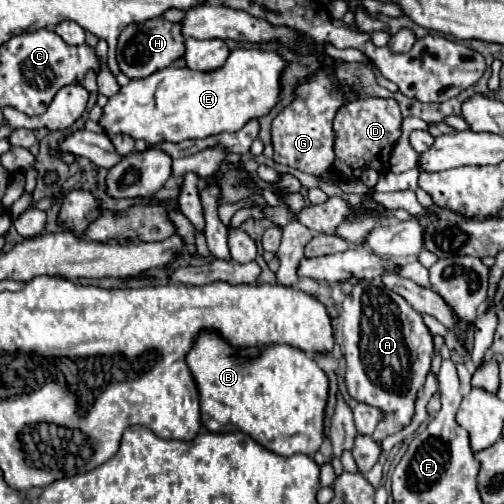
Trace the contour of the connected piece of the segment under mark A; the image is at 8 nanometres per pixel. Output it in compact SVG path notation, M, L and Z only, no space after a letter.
M362 279L342 303L342 333L346 359L346 387L354 401L374 405L386 413L372 439L380 441L402 427L414 415L416 393L424 387L430 371L434 343L422 315L414 311L404 297L386 289L382 279Z

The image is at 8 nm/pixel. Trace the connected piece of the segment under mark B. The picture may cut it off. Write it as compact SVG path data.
M204 331L186 361L198 383L202 425L208 431L244 431L278 455L314 455L324 443L328 377L304 351L272 345L250 361L234 357L234 349L220 335Z

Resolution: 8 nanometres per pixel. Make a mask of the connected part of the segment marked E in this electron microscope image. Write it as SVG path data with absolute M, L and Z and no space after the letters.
M234 49L226 59L224 67L210 73L192 71L188 67L184 69L166 67L152 73L150 77L132 79L128 85L120 87L120 91L112 95L104 105L100 127L110 137L128 135L132 139L144 139L148 145L156 145L164 141L178 143L186 139L212 137L214 133L222 133L222 131L238 131L246 121L266 115L276 105L280 93L278 79L282 69L284 69L284 61L280 55L260 49Z

